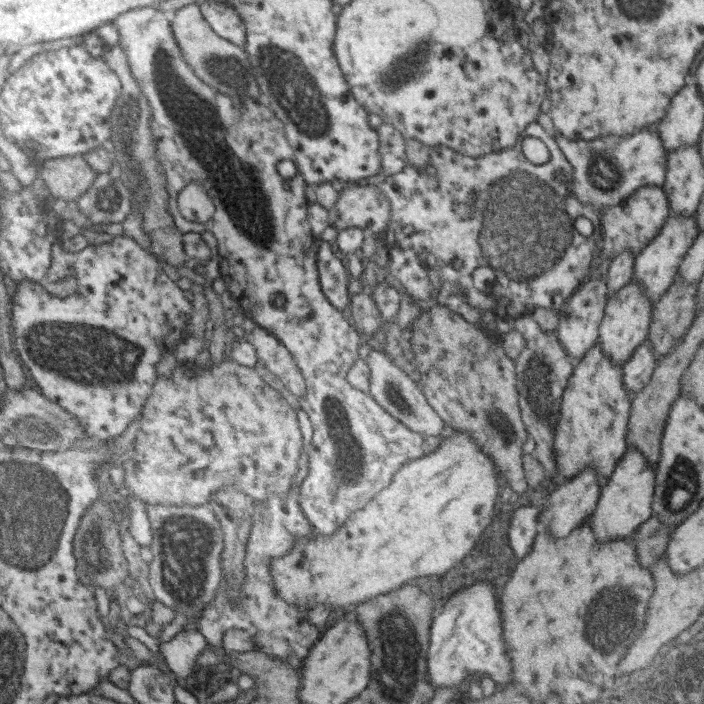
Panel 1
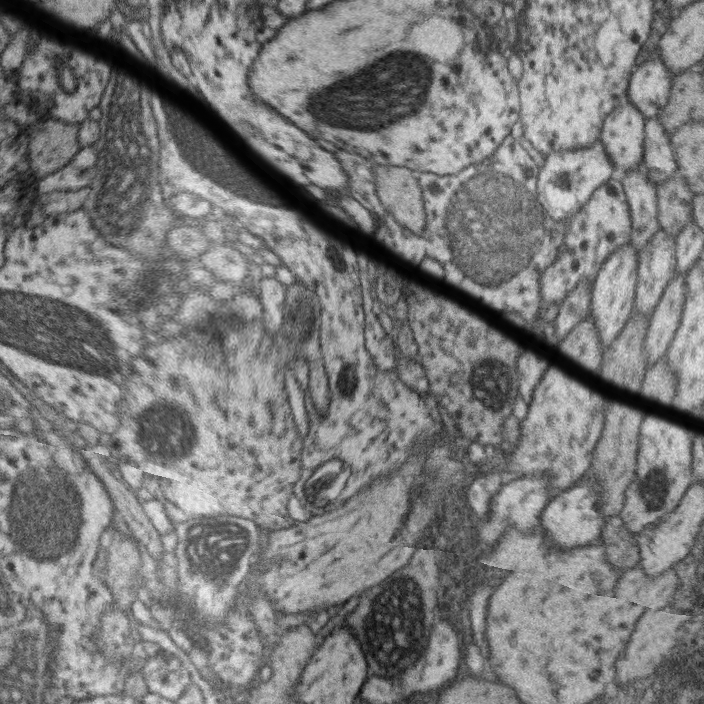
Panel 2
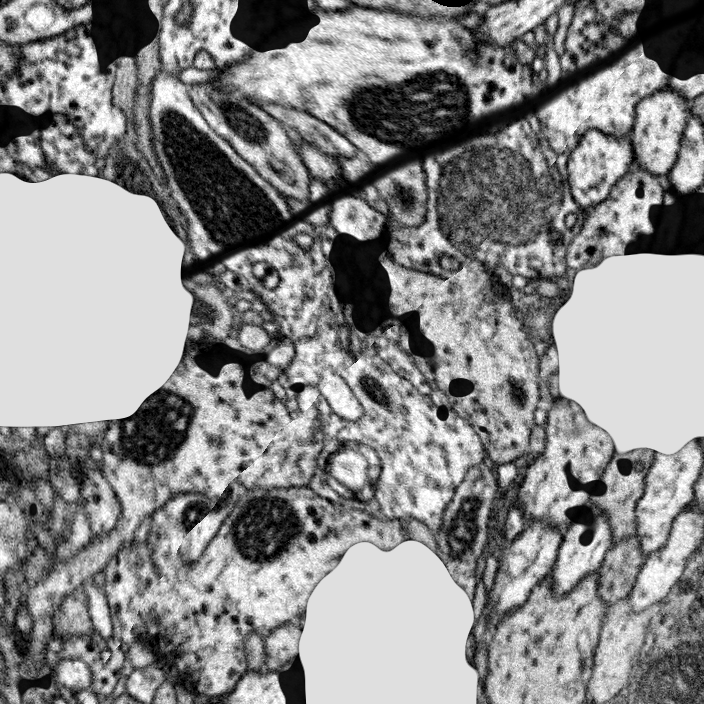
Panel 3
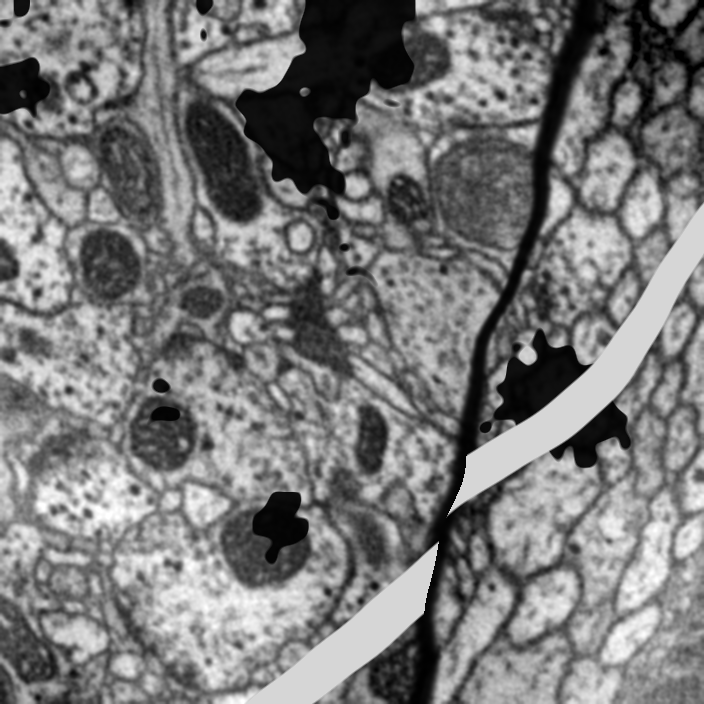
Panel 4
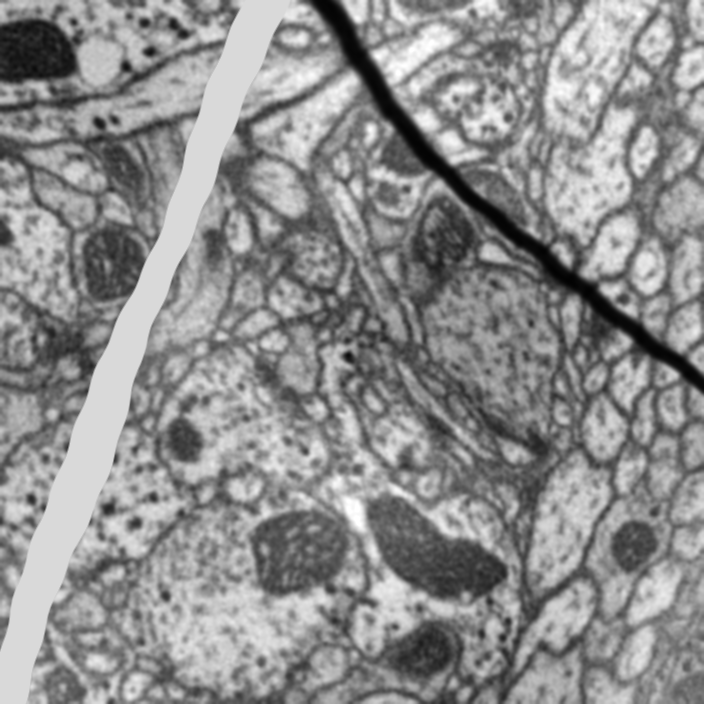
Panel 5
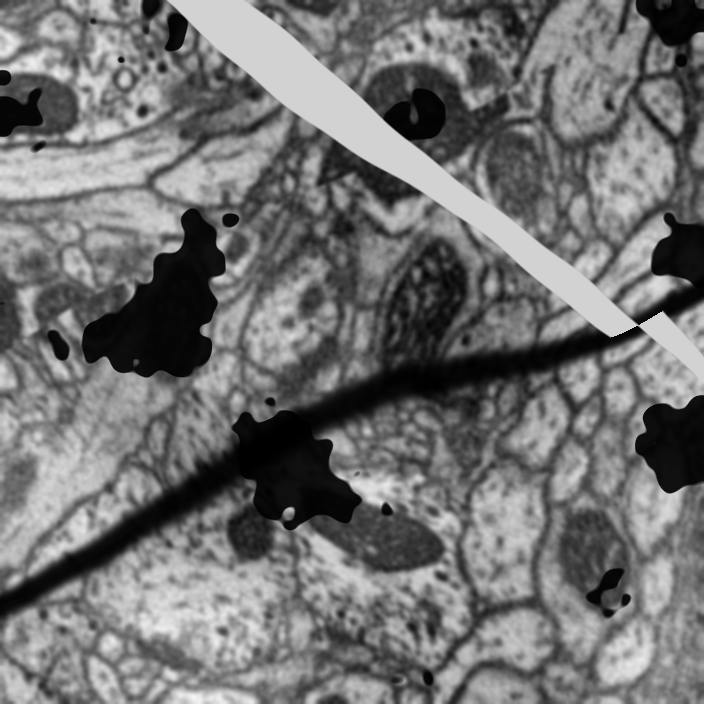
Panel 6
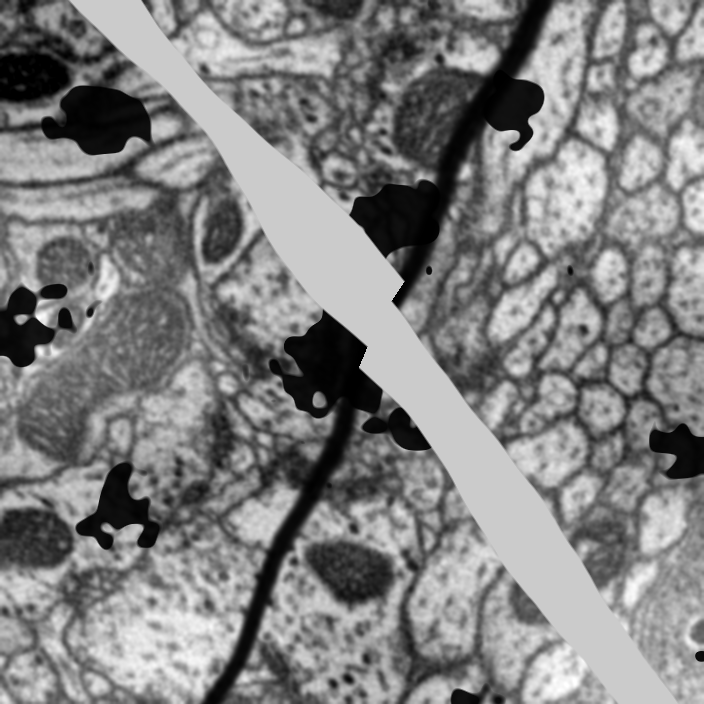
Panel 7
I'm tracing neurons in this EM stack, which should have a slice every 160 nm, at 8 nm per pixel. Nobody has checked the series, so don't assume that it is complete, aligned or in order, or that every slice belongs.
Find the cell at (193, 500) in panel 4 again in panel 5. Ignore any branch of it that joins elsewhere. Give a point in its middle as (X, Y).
(245, 487)

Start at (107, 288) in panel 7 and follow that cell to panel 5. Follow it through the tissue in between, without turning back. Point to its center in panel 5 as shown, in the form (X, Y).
(112, 207)

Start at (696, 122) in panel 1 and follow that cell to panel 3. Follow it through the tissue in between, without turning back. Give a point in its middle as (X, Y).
(659, 122)

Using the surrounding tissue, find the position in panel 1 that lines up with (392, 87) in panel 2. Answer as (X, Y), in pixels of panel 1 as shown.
(417, 57)

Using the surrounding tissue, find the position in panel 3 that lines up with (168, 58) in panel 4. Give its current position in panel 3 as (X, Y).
(153, 97)

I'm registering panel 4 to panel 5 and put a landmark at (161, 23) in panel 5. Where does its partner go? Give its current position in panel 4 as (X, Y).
(176, 24)

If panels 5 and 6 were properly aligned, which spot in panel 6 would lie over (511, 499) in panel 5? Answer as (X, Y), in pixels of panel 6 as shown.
(444, 480)

